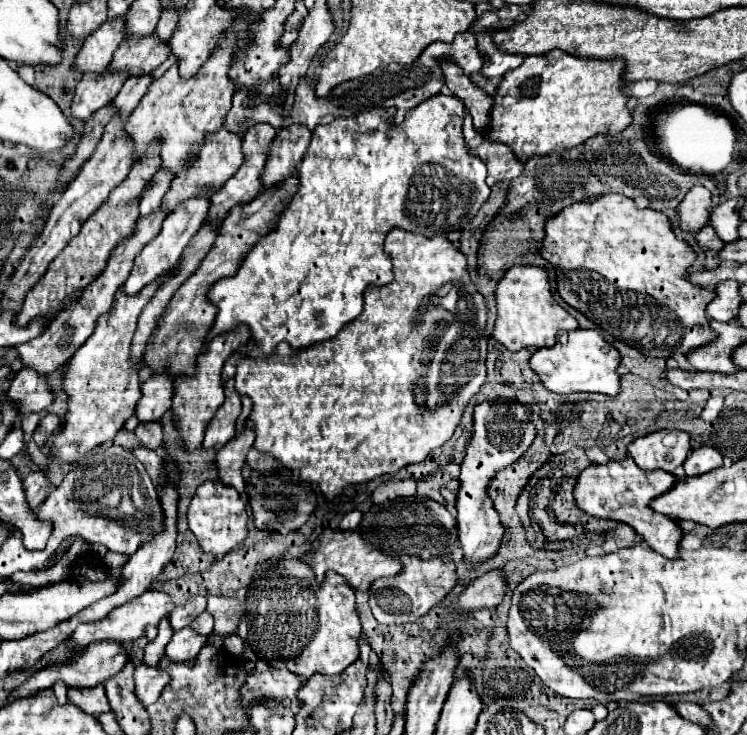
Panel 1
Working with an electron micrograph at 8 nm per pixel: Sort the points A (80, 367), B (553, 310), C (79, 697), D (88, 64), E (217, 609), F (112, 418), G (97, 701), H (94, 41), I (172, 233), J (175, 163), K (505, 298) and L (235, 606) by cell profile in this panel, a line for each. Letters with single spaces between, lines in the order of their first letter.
A F
B K
C G
D H
E L
I
J

